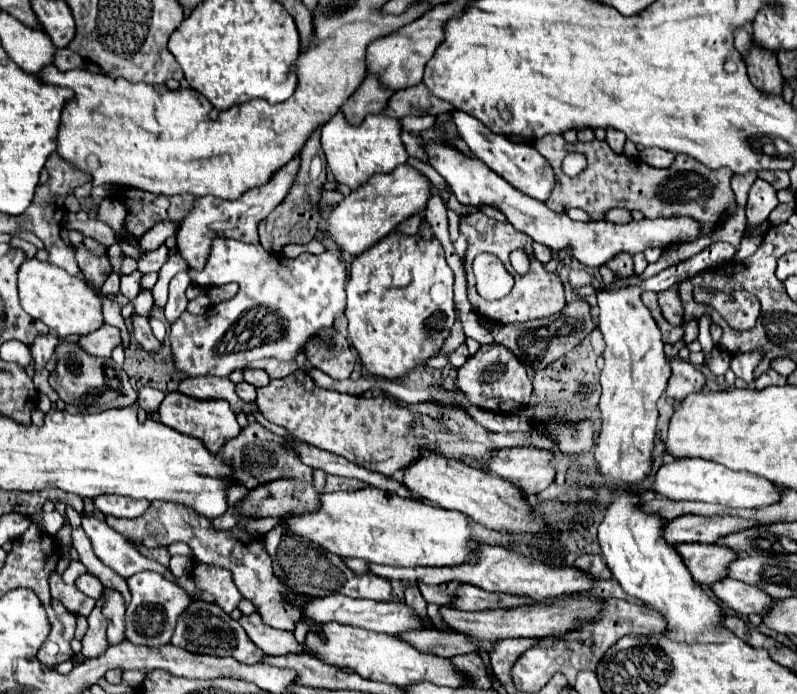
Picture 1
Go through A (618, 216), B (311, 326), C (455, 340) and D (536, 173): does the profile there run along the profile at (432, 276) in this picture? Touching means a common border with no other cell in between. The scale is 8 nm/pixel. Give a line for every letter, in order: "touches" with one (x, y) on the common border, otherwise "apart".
A: apart
B: touches (344, 288)
C: touches (450, 329)
D: apart

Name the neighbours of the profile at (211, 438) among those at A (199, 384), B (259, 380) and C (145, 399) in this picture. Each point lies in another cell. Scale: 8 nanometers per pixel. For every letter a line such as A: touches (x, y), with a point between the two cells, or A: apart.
A: touches (209, 400)
B: apart
C: touches (160, 403)

